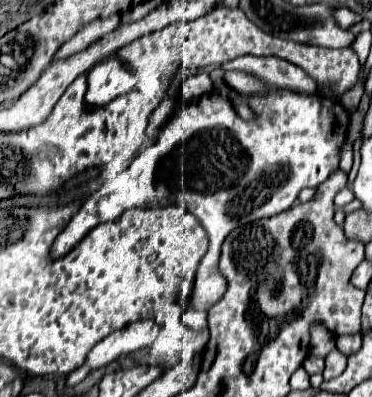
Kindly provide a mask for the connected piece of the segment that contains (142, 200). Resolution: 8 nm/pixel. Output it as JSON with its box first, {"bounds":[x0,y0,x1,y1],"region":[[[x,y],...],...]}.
{"bounds":[49,71,349,311],"region":[[[227,71],[225,83],[247,99],[255,119],[243,121],[231,103],[217,93],[199,97],[177,111],[151,147],[141,151],[119,177],[105,181],[79,207],[55,239],[49,259],[65,257],[93,227],[117,219],[131,207],[183,205],[205,227],[211,243],[195,273],[191,305],[207,311],[217,303],[225,293],[225,279],[217,273],[223,239],[243,223],[289,209],[301,189],[315,189],[335,173],[349,127],[347,109],[333,97],[271,87],[243,71]]]}

